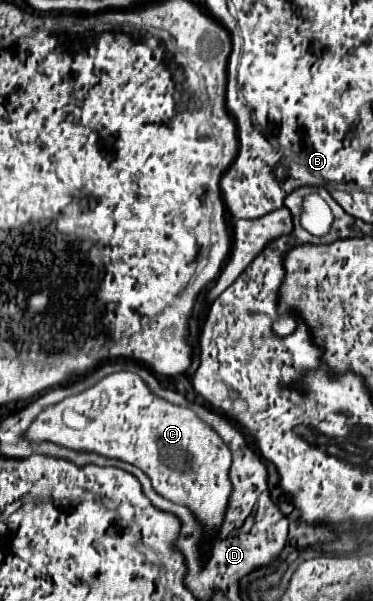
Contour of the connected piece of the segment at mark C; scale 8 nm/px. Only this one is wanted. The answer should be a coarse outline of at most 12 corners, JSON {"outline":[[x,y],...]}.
{"outline":[[120,371],[46,407],[28,439],[140,467],[208,535],[228,445]]}

